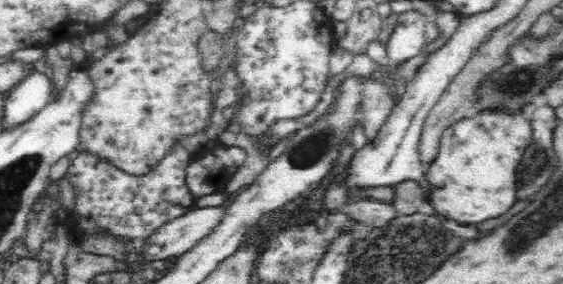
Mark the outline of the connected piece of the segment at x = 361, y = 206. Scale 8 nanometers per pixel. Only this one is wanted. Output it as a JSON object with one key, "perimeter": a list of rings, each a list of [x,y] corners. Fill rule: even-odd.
{"perimeter":[[[371,198],[357,199],[345,204],[341,209],[371,228],[383,227],[399,215],[392,203]]]}

